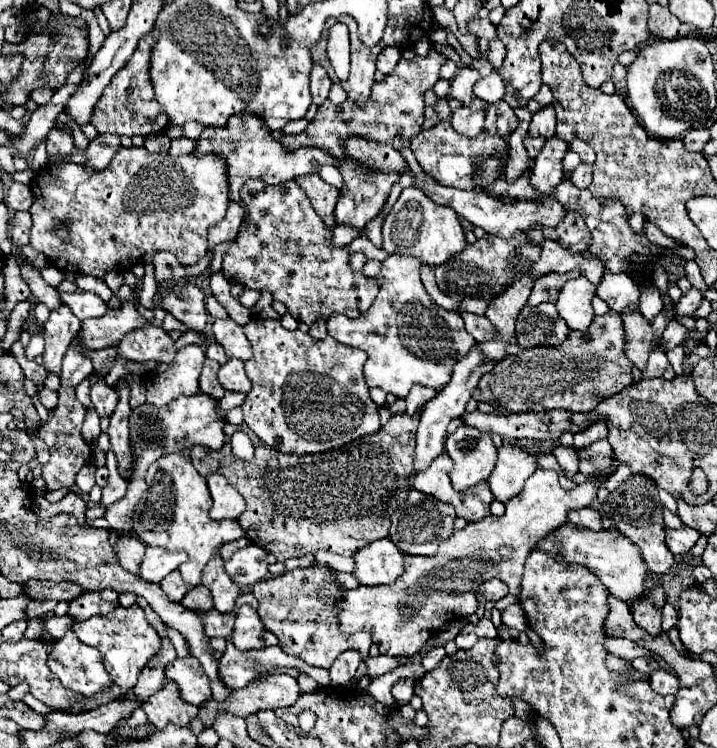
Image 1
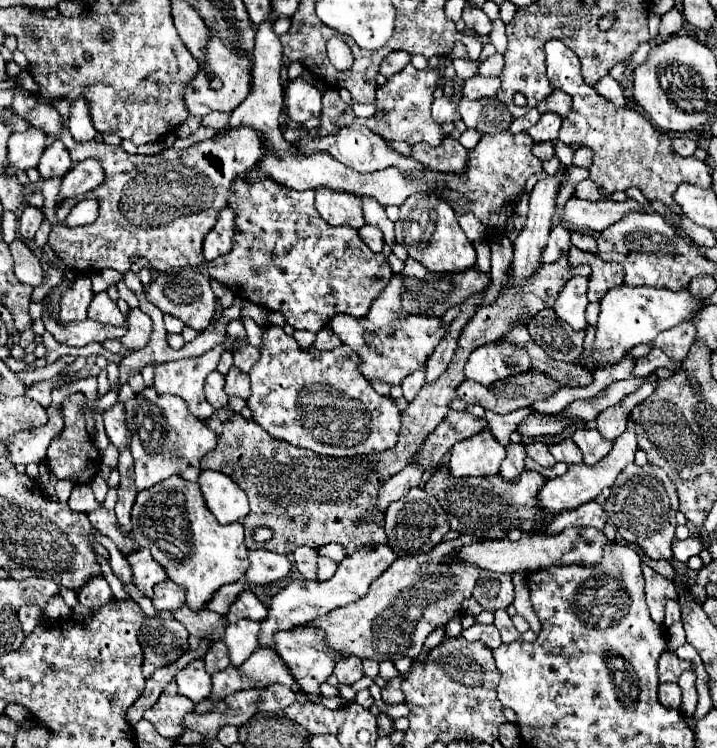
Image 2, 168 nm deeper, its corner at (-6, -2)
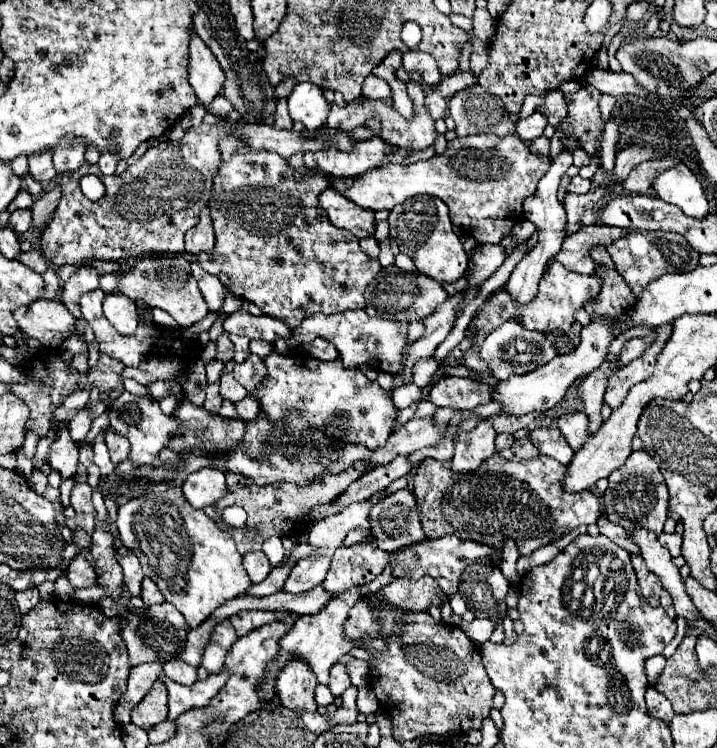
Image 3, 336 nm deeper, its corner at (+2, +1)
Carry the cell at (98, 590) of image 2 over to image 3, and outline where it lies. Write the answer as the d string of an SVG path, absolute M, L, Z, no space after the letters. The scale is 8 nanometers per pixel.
M75 555L67 567L67 577L69 583L75 589L83 589L83 587L93 587L97 585L97 575L95 569L91 567L91 563L83 557L83 555Z

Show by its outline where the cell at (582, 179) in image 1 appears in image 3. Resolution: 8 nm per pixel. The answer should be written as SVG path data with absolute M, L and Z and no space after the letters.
M575 175L575 177L571 177L571 183L567 187L567 193L587 193L589 189L591 189L591 181Z

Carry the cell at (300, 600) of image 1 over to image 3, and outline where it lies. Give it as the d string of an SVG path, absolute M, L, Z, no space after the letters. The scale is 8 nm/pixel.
M303 661L287 663L277 679L277 695L283 707L291 711L317 711L313 691L317 687L315 675Z

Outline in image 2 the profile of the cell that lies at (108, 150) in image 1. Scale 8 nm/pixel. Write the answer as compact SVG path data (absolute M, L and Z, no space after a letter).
M87 158L83 162L75 164L67 172L67 176L63 176L63 184L61 184L57 202L65 200L69 196L79 196L89 190L95 190L99 184L103 184L103 180L105 180L105 172L103 172L103 166L99 164L99 160Z

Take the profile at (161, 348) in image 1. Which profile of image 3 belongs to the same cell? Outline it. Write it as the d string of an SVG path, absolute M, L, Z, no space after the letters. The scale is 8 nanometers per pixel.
M107 295L103 299L103 311L109 323L123 335L131 335L137 329L137 307L135 301L123 295Z

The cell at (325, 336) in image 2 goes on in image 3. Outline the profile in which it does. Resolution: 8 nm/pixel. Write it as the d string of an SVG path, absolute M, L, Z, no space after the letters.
M313 339L311 343L305 345L305 351L307 351L311 357L319 359L319 361L335 361L335 359L337 359L335 347L331 347L329 341L323 341L323 339Z

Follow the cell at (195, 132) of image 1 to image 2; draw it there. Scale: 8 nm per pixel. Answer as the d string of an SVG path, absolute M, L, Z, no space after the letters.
M207 114L203 118L201 126L209 126L215 132L219 132L219 130L223 130L223 126L227 126L227 120L229 120L229 114Z

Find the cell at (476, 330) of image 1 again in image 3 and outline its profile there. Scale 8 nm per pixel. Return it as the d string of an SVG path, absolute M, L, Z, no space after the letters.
M605 363L603 367L599 367L597 371L593 371L579 387L577 387L577 395L581 397L583 405L585 405L585 413L589 417L589 427L595 431L601 423L601 403L603 403L603 395L605 395L605 387L607 387L607 379L611 373L615 373L619 369L617 363Z

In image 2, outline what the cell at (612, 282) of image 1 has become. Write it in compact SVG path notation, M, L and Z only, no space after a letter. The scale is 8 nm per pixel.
M615 286L611 288L601 300L601 314L595 324L595 358L597 366L603 364L617 364L621 356L643 342L653 342L655 336L667 328L677 326L679 322L691 318L693 312L699 310L699 298L693 298L687 290L671 292L671 290L657 290L657 288L631 288L631 286Z

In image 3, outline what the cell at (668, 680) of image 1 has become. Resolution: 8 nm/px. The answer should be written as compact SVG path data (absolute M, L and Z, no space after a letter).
M649 687L647 689L647 695L645 695L645 701L647 701L647 713L655 719L661 719L665 723L671 723L671 717L675 715L673 709L671 709L671 703L667 701L667 697L663 697L657 689Z

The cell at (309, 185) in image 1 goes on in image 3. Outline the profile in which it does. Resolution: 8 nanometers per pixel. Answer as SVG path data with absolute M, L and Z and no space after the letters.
M325 189L319 195L319 203L335 227L347 229L359 239L371 237L375 233L375 213L371 209L359 209L337 189Z

